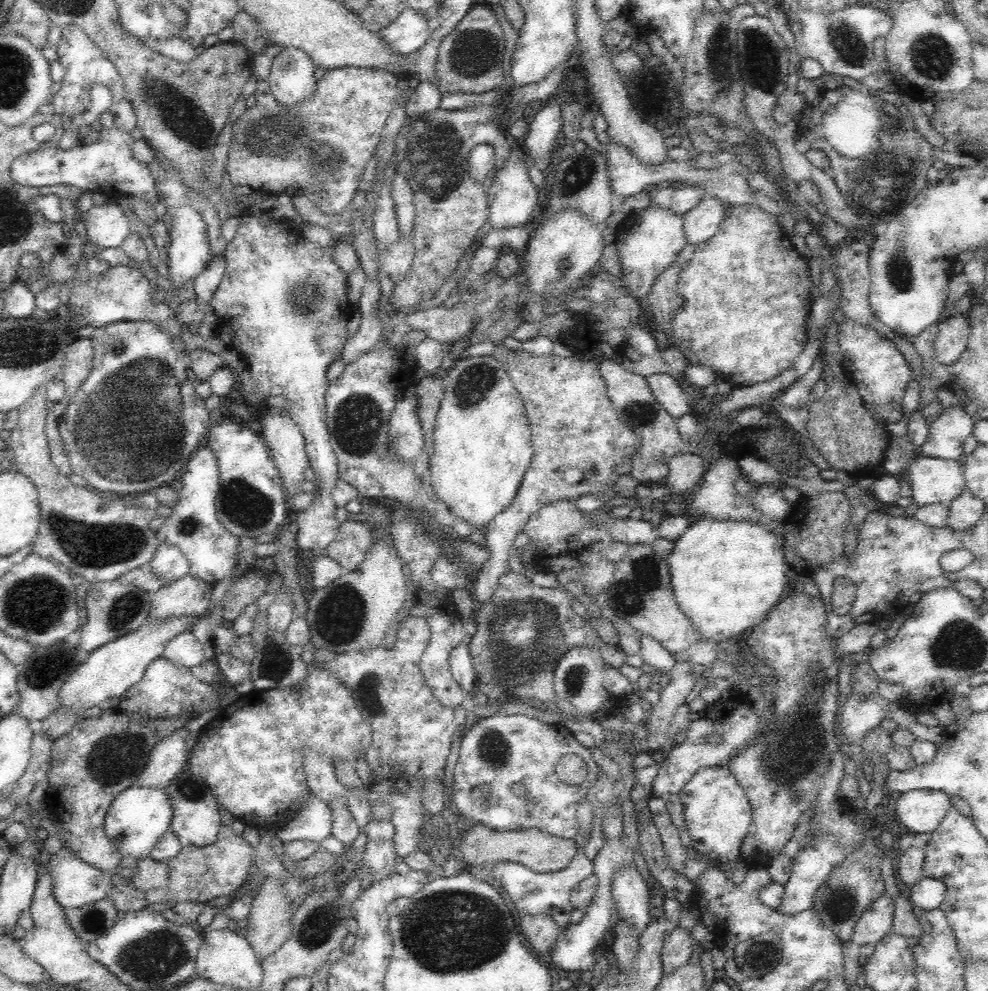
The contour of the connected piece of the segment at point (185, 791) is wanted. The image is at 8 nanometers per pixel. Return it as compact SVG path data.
M185 766L179 774L180 776L176 776L172 780L172 784L165 788L165 794L169 798L173 812L169 828L176 833L182 846L185 846L185 844L194 846L212 844L222 826L219 804L204 779L193 773L188 766Z

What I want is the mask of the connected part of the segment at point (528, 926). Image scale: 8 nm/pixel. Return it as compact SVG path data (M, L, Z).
M526 914L522 916L520 922L520 932L526 938L527 947L538 954L544 954L547 961L548 950L555 946L562 931L556 921L547 914L536 914L536 916Z

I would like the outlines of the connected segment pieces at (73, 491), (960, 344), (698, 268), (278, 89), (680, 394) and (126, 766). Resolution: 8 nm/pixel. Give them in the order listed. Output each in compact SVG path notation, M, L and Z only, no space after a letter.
M46 386L36 388L28 400L18 408L19 419L10 438L5 441L6 448L14 450L12 467L27 476L37 488L39 498L39 530L30 544L32 552L43 558L52 559L58 566L63 567L73 575L85 578L86 585L101 581L113 582L120 576L149 564L155 558L161 542L156 533L148 527L154 518L153 510L142 506L136 499L125 501L116 496L92 492L88 487L74 485L68 476L62 475L50 460L48 439L44 433L46 416L50 413L46 405L48 402Z
M954 314L946 317L939 324L934 339L935 360L950 366L964 352L967 345L969 322L965 314Z
M739 204L731 207L729 216L719 224L718 233L706 244L701 244L695 248L692 260L688 262L688 266L680 272L676 291L680 294L683 302L672 316L672 333L671 344L676 345L686 355L689 363L700 363L712 367L716 371L717 376L723 380L729 381L733 386L750 386L756 383L766 382L779 374L782 374L793 360L805 348L807 343L807 318L814 300L810 293L812 288L812 279L808 258L796 251L794 244L791 242L782 226L776 221L776 215L772 214L760 207L758 204Z
M282 47L280 54L273 58L271 74L267 79L272 97L284 107L312 99L319 82L314 72L315 64L304 51Z
M669 373L650 374L646 376L646 381L656 400L670 416L678 419L690 412L690 400L678 385L678 381L674 380L674 375Z
M112 708L103 710L96 718L77 722L68 734L51 742L51 767L47 772L49 788L43 799L46 814L60 825L56 836L64 848L68 848L84 862L111 876L116 874L118 863L123 857L118 855L116 847L104 832L107 808L115 796L135 785L136 777L144 770L146 762L149 761L150 751L158 741L154 729L145 722L138 722L130 715L126 716L118 712L117 708Z

